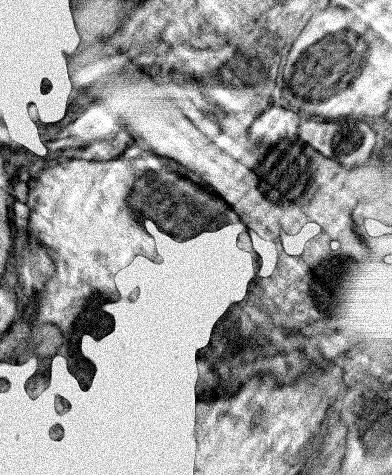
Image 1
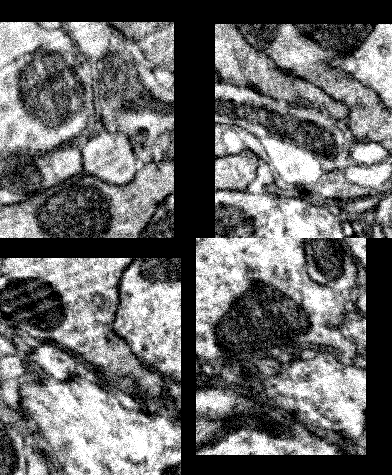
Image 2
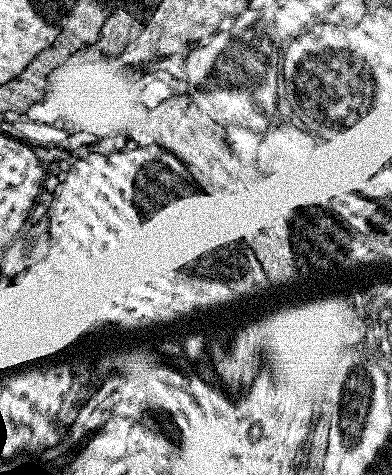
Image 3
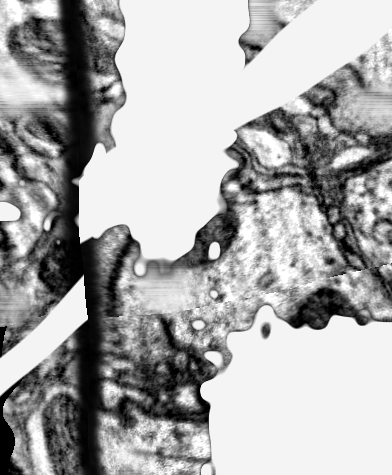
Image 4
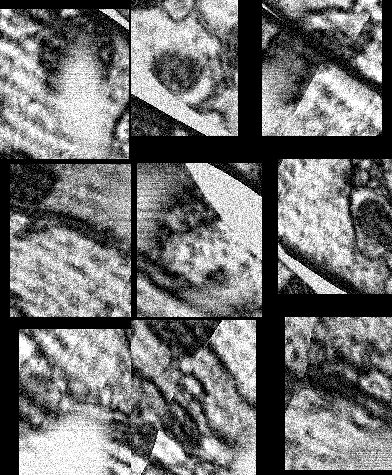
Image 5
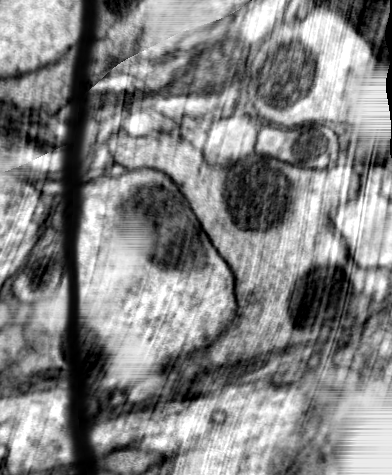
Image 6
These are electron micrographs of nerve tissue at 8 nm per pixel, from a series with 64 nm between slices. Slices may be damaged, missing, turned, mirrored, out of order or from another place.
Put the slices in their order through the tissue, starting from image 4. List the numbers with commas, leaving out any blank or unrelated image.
4, 1, 3, 6, 2, 5

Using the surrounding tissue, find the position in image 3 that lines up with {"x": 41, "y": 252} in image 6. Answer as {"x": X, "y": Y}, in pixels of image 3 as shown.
{"x": 36, "y": 220}

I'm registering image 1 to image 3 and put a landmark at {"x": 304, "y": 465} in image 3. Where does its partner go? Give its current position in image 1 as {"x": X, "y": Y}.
{"x": 318, "y": 461}

